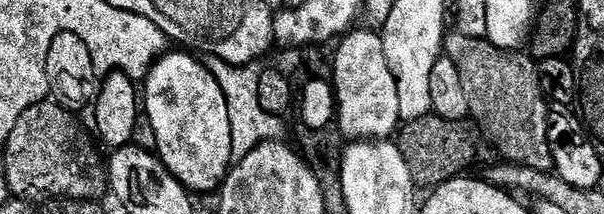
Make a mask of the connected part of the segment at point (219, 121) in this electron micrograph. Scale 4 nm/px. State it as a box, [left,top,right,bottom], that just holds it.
[143,52,231,193]

